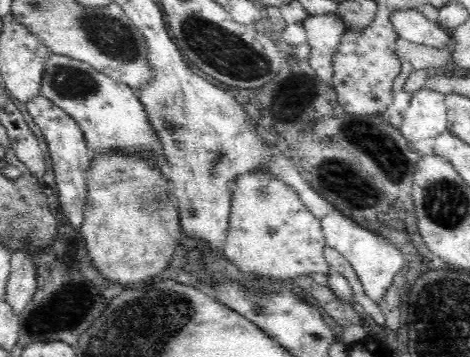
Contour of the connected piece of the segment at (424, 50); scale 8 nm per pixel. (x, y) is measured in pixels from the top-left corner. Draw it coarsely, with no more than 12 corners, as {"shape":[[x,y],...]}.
{"shape":[[398,40],[401,61],[415,71],[451,64],[449,49]]}

